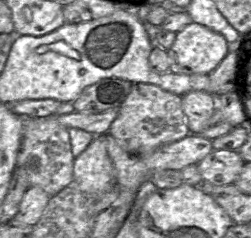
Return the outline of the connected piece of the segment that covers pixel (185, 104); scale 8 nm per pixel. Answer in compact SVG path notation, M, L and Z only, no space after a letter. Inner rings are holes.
M190 91L182 96L182 108L190 134L200 134L215 111L215 95Z

